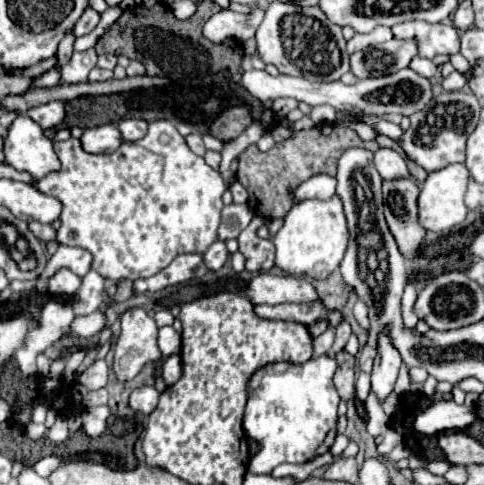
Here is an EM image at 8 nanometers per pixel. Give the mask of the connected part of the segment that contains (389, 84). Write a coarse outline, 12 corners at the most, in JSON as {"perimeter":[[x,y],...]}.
{"perimeter":[[248,70],[242,86],[260,102],[410,116],[432,100],[414,70],[392,76],[310,82]]}

